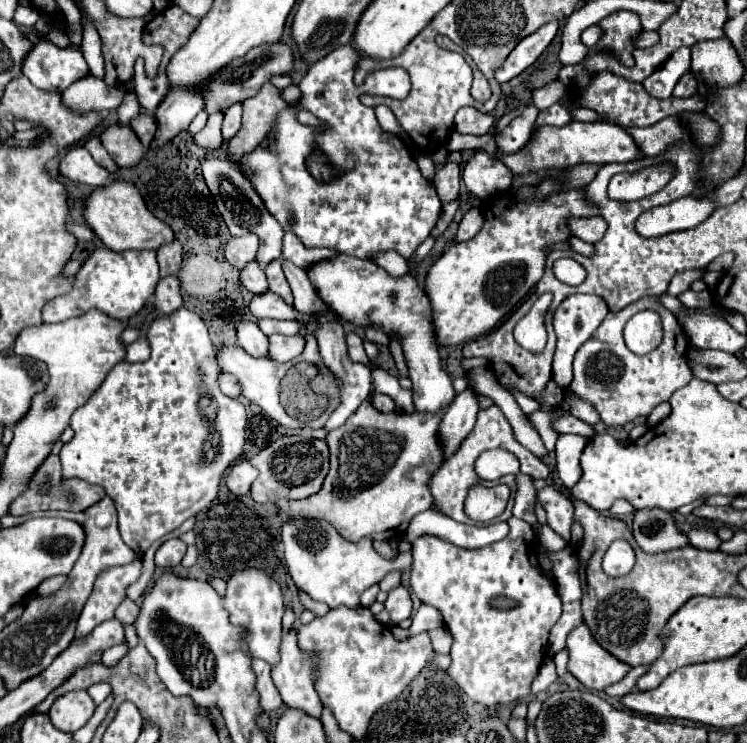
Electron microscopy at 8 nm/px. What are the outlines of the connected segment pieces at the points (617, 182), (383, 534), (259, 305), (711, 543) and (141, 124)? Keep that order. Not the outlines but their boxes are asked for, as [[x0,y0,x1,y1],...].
[[608,166,672,200],[284,402,444,542],[248,292,298,320],[686,528,722,550],[130,114,156,148]]

